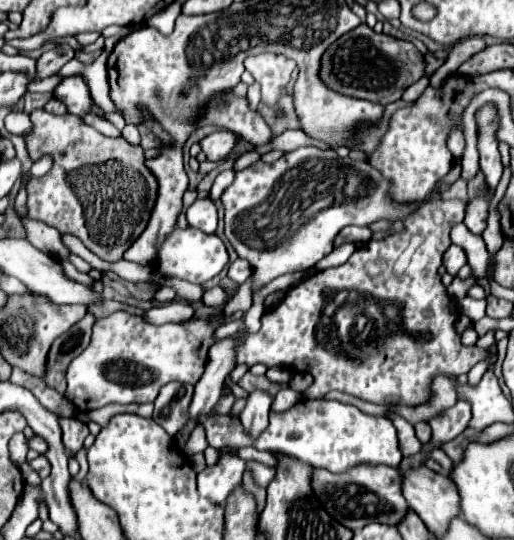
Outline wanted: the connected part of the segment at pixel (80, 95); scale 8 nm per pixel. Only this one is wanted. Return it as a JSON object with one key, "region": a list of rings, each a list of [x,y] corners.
{"region":[[[81,75],[65,77],[65,79],[55,87],[53,95],[67,105],[67,109],[69,109],[71,115],[81,117],[81,115],[85,115],[85,113],[89,113],[89,111],[97,113],[99,117],[105,115],[101,107],[93,105],[91,95],[89,95],[89,89],[87,89],[87,85],[85,85],[85,81],[83,81]]]}

